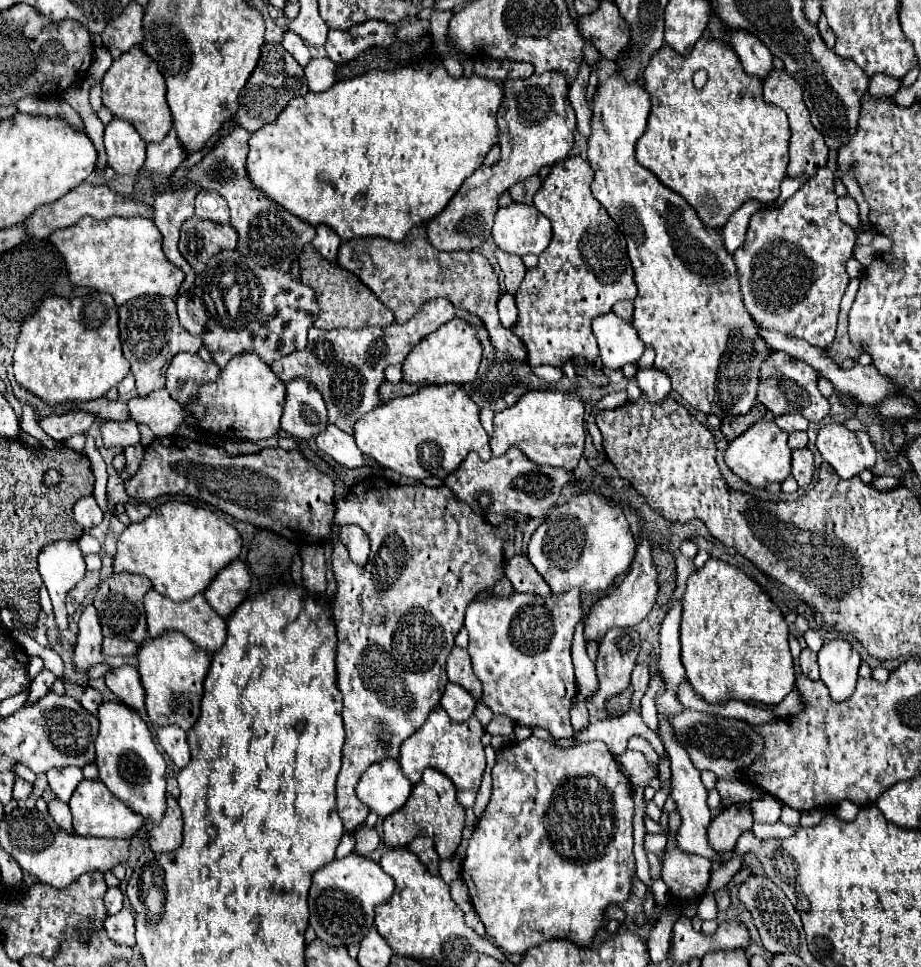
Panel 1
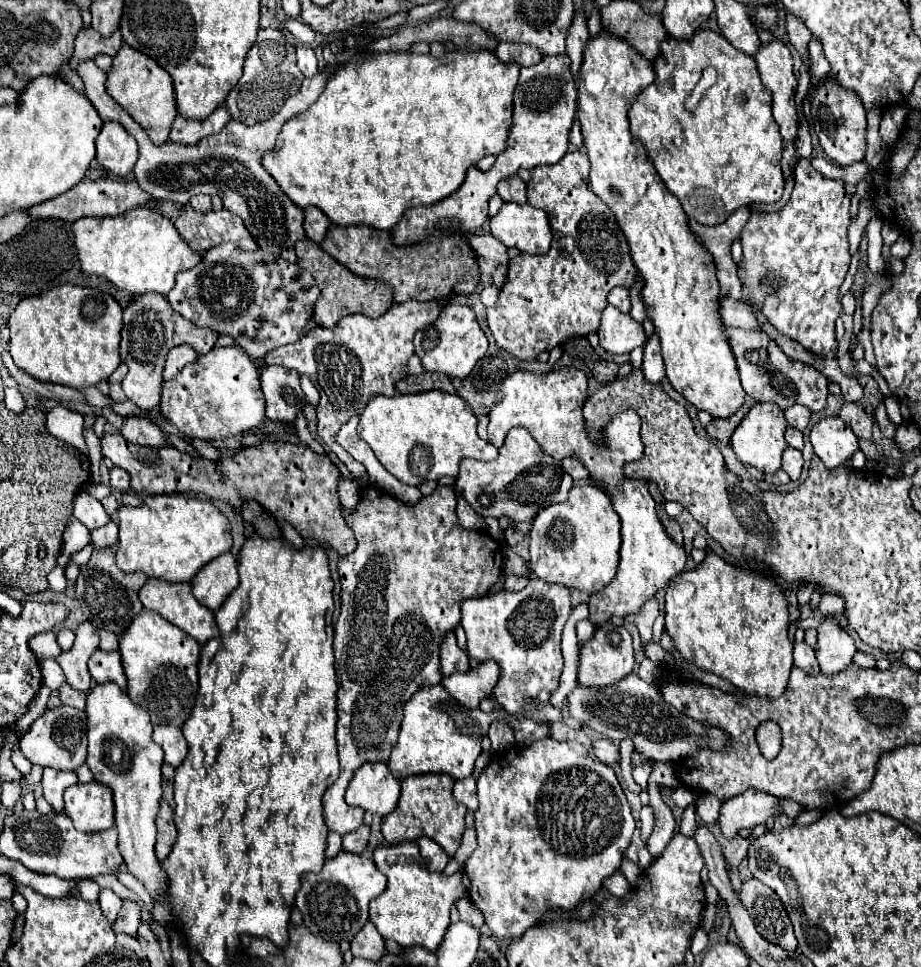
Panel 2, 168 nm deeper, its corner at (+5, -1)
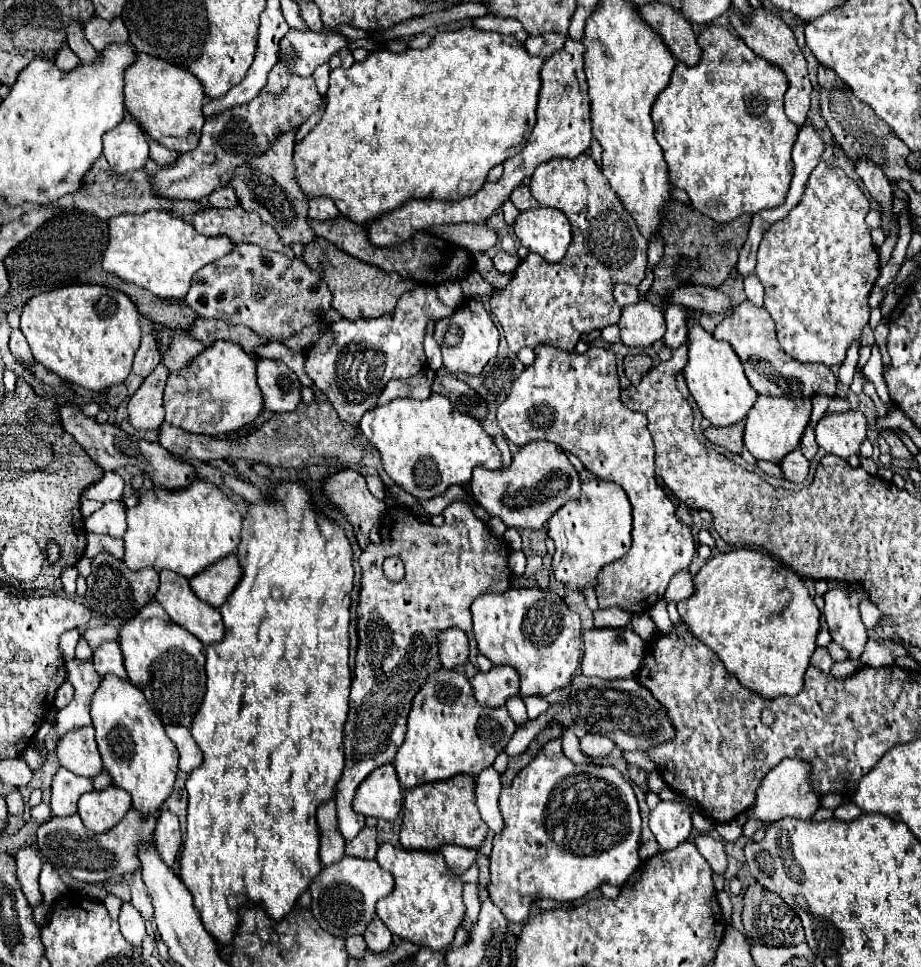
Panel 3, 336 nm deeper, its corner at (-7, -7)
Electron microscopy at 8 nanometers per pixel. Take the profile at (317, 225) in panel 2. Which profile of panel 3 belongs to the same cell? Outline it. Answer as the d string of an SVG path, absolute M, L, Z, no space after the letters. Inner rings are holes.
M311 197L309 199L309 217L317 221L329 221L339 215L331 197Z

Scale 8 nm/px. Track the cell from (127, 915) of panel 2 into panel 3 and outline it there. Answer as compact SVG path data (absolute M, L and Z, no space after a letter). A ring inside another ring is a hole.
M137 869L133 873L133 885L131 885L131 903L133 907L143 915L143 919L151 921L153 919L153 905L151 905L151 897L145 889L145 883L141 881L141 871Z

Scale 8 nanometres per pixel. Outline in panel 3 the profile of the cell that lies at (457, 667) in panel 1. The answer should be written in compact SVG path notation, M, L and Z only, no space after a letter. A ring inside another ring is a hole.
M445 629L439 633L439 653L441 665L449 669L459 669L469 657L467 635L461 629Z

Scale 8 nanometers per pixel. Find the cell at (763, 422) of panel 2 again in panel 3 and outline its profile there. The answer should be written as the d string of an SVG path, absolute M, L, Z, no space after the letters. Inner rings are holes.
M759 395L745 421L745 447L755 459L779 463L787 453L799 447L801 435L811 417L811 399L789 399Z

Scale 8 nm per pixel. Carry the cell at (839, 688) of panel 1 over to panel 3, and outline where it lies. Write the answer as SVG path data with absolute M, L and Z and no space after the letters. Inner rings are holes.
M833 587L825 593L825 619L833 641L849 651L851 659L859 659L863 647L867 643L867 629L859 615L859 603L869 599L869 595L861 589Z

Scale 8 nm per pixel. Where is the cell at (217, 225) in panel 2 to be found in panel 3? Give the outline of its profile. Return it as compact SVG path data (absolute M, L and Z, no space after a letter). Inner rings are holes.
M241 207L233 209L205 209L193 217L193 227L207 235L229 235L233 243L253 243L259 247L265 247L269 251L281 251L295 257L289 245L283 245L281 237L277 237L277 231L271 225L263 225L261 217L257 213L245 213Z

